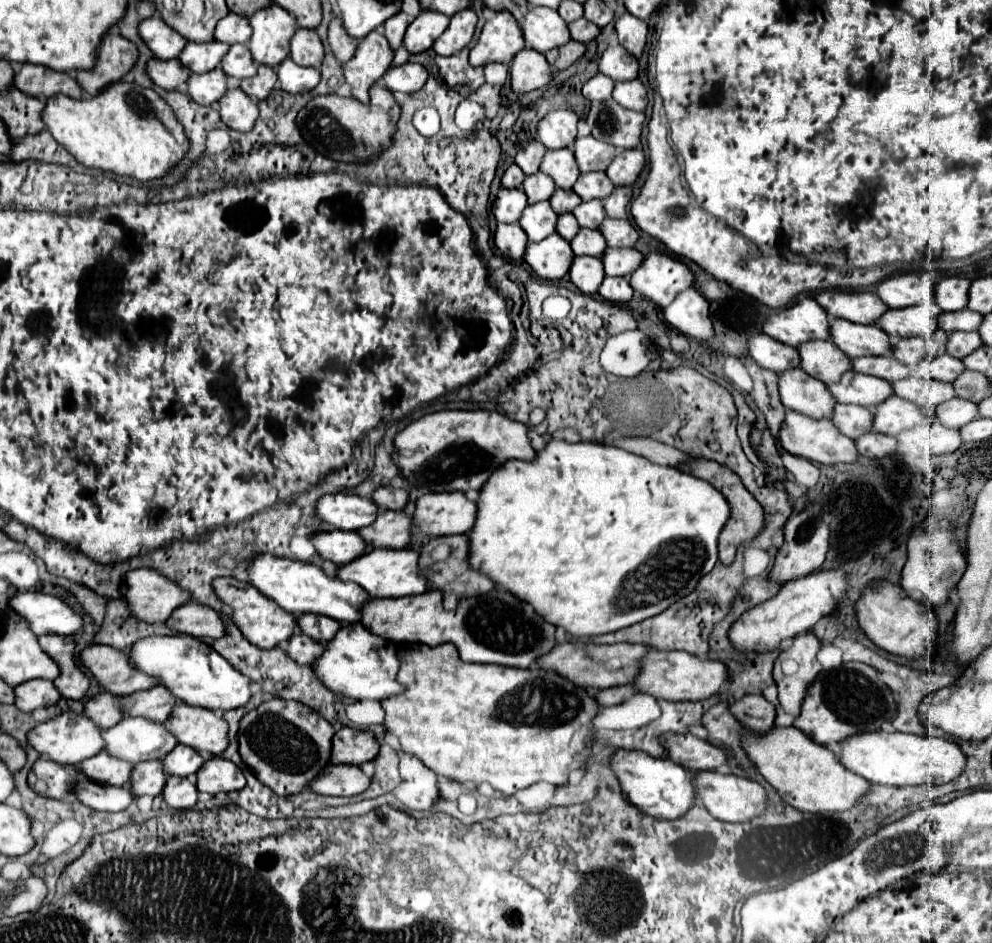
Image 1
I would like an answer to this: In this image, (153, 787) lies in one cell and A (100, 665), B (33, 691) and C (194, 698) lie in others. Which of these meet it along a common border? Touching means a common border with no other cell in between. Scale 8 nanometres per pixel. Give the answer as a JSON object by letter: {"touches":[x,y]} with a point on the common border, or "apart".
{"A":"apart","B":"apart","C":"apart"}

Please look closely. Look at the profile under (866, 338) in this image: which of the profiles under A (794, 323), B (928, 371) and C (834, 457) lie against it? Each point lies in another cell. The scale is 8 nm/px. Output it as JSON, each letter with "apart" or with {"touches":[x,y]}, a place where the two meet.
{"A":{"touches":[829,328]},"B":"apart","C":"apart"}

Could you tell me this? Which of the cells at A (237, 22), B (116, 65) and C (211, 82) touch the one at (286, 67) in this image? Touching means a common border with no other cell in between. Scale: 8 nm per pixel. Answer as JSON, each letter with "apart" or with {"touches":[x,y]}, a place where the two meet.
{"A":"apart","B":"apart","C":"apart"}

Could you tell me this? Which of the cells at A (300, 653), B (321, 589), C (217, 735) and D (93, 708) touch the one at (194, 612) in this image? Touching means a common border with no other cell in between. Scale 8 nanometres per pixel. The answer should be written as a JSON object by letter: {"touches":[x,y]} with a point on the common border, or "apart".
{"A":"apart","B":"apart","C":"apart","D":"apart"}

